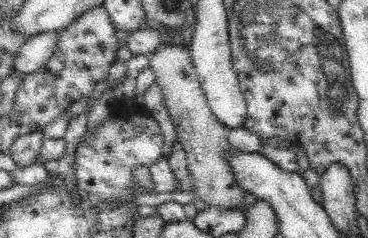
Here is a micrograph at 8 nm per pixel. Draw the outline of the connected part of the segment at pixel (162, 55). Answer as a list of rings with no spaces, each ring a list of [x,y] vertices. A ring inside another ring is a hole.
[[[165,42],[146,56],[156,75],[154,82],[164,95],[164,106],[175,124],[176,141],[185,150],[193,193],[209,206],[244,211],[243,197],[247,192],[237,185],[235,174],[227,162],[227,153],[232,147],[228,141],[230,130],[213,115],[209,107],[189,47],[181,48]]]

